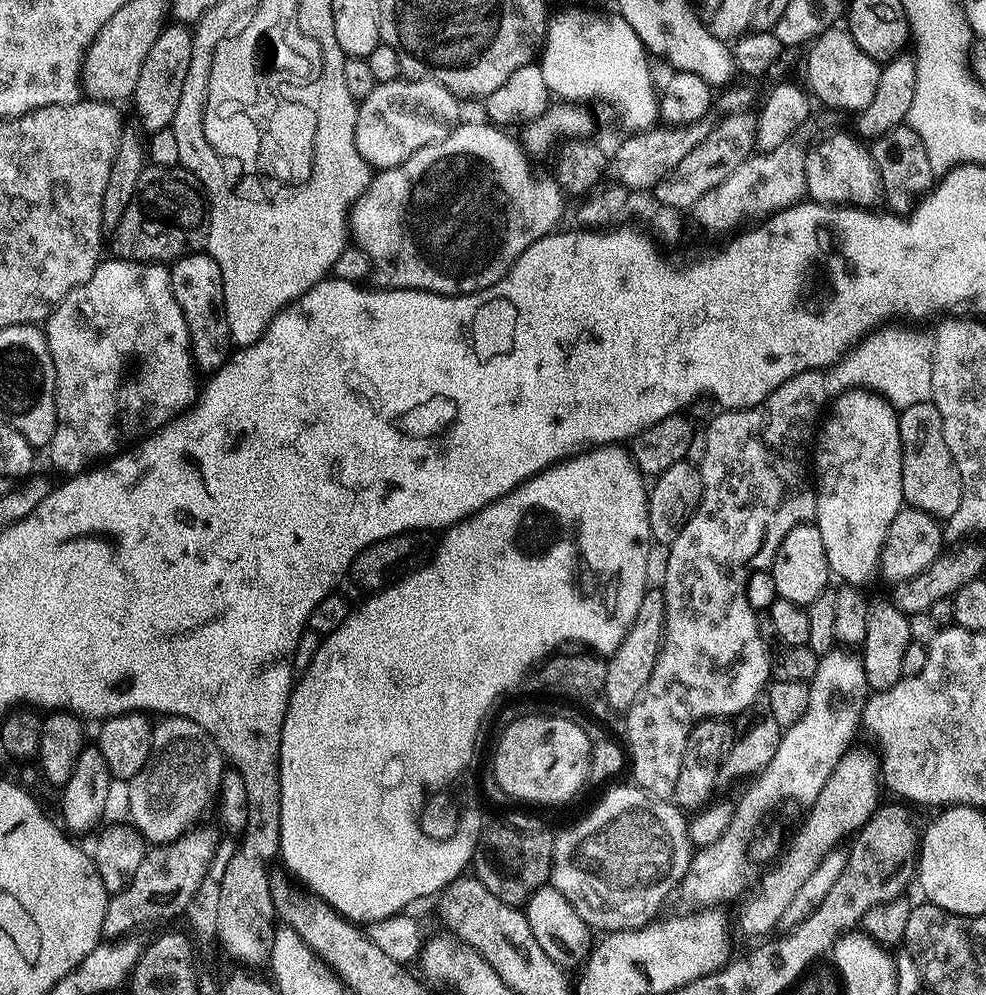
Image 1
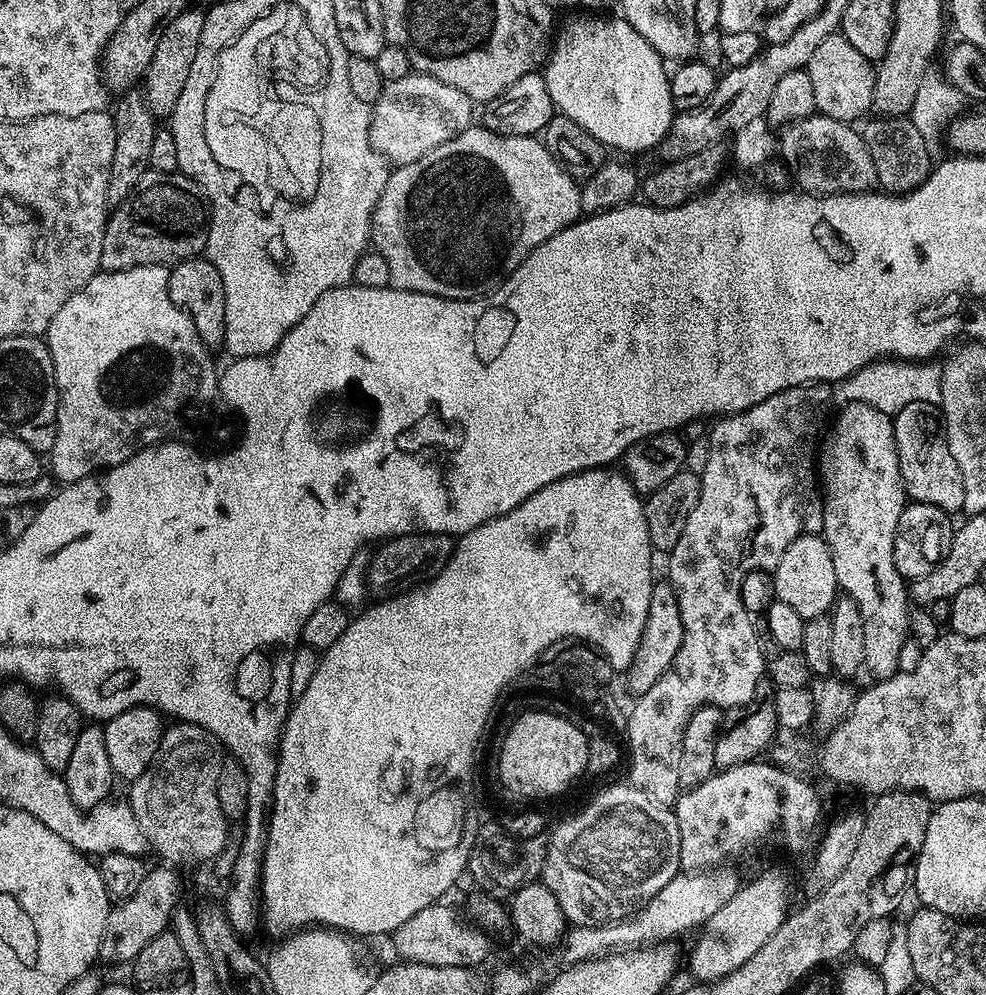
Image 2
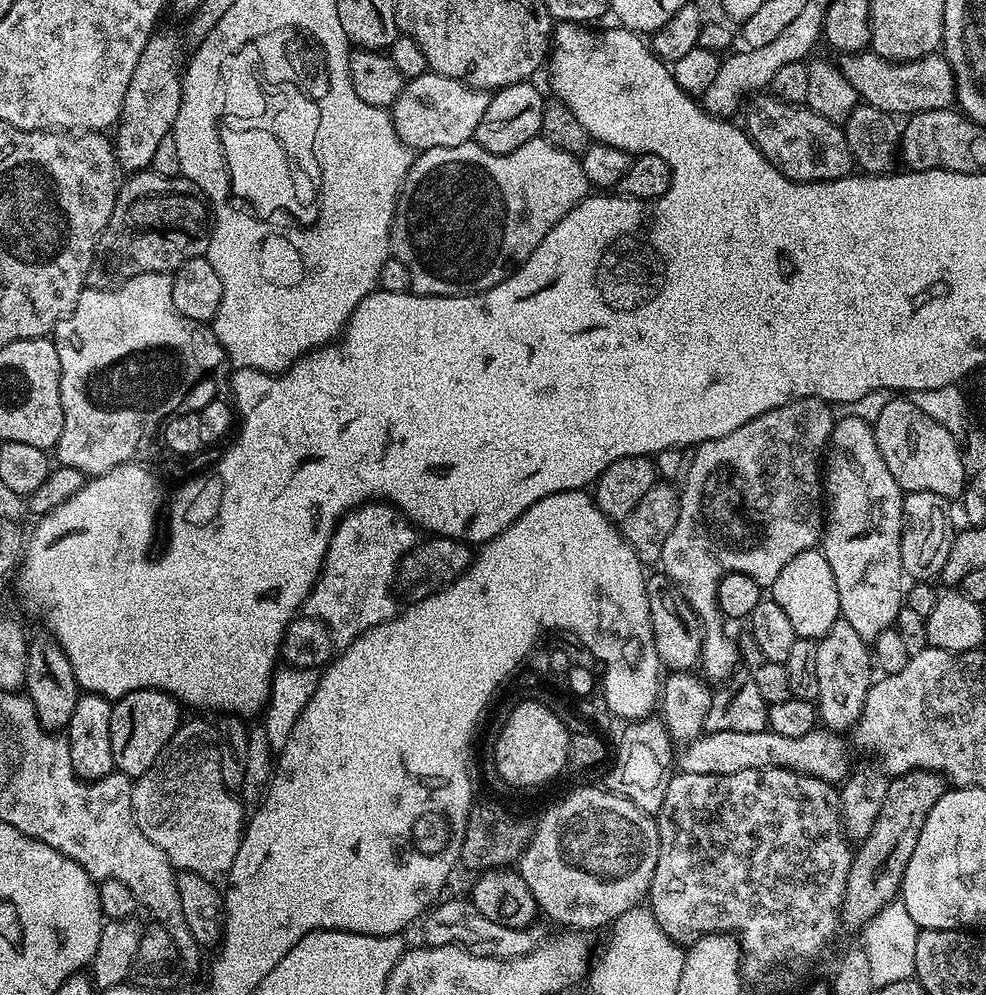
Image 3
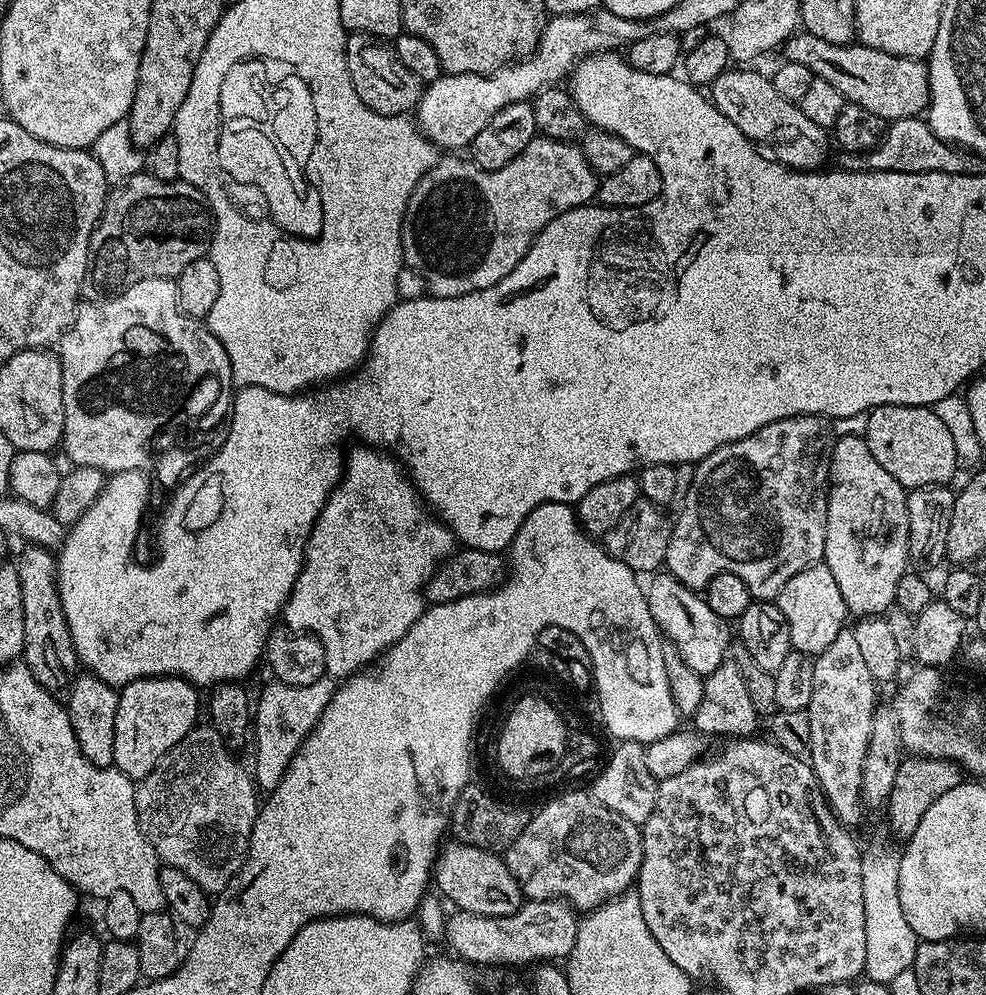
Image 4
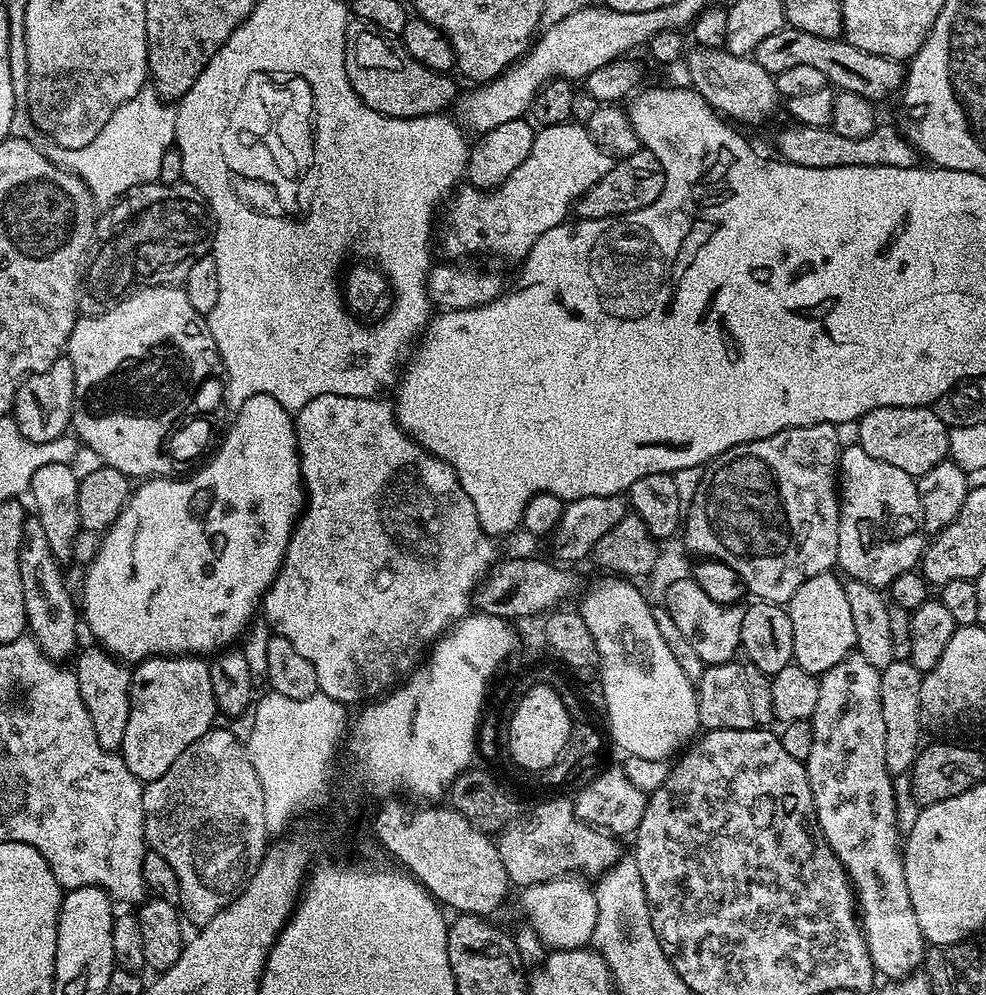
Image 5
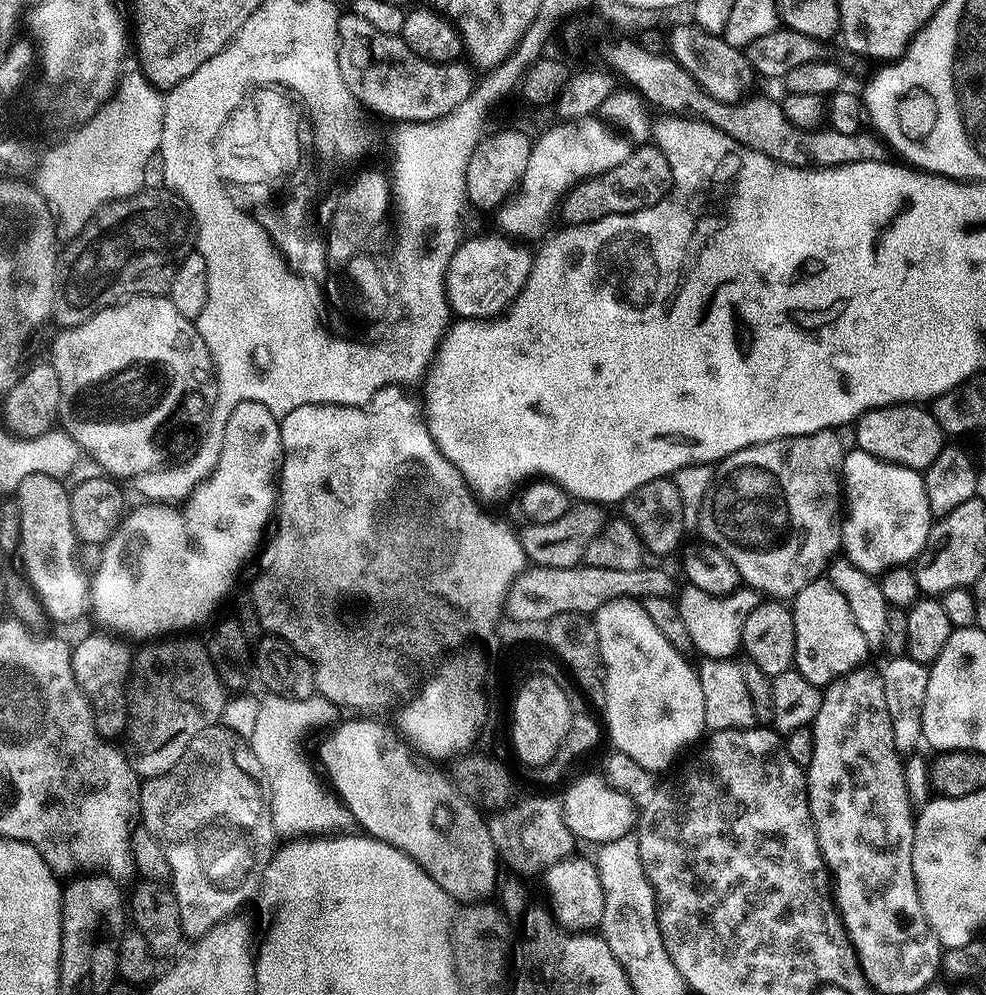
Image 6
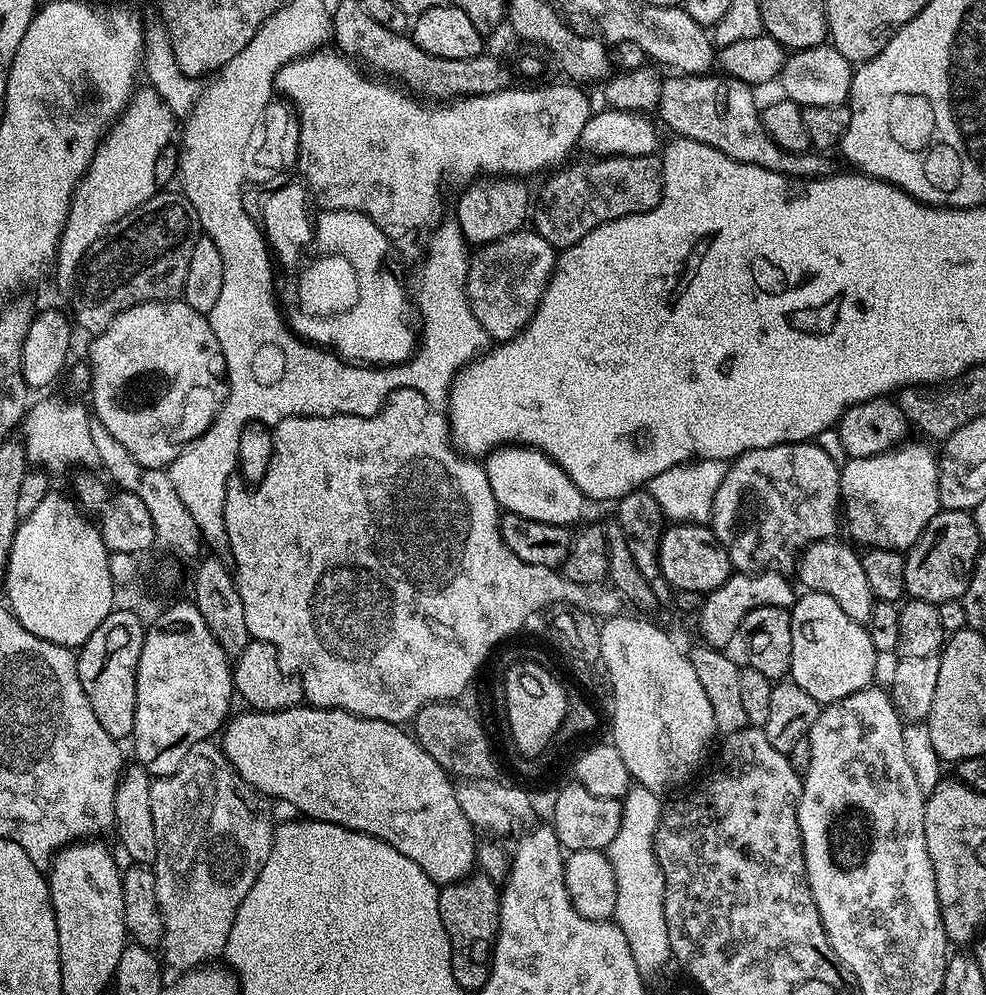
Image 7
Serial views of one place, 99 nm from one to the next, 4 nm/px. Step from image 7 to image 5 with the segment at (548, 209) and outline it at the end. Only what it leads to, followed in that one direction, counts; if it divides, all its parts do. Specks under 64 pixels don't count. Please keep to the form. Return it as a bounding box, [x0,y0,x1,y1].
[574,146,666,220]

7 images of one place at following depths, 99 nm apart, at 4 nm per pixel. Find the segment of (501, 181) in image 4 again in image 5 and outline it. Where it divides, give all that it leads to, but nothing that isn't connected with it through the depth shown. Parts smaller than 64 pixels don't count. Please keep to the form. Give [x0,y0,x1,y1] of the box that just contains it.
[444,123,614,262]

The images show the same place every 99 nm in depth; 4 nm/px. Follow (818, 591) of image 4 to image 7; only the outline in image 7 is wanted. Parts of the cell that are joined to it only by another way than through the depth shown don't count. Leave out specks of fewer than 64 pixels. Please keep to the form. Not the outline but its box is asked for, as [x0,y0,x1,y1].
[790,591,878,706]

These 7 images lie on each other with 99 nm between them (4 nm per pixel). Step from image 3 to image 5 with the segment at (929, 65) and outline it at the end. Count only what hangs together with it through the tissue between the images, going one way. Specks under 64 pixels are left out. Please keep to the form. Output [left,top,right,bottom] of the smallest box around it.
[752,26,906,102]

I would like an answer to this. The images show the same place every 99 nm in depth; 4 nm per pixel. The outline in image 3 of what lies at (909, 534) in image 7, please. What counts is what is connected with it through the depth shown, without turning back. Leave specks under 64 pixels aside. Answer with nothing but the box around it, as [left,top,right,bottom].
[822,414,906,642]

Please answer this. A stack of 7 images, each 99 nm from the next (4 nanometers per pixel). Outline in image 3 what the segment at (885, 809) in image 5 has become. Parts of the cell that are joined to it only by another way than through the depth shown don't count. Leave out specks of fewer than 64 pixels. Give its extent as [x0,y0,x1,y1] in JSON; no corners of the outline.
[814,618,874,733]

